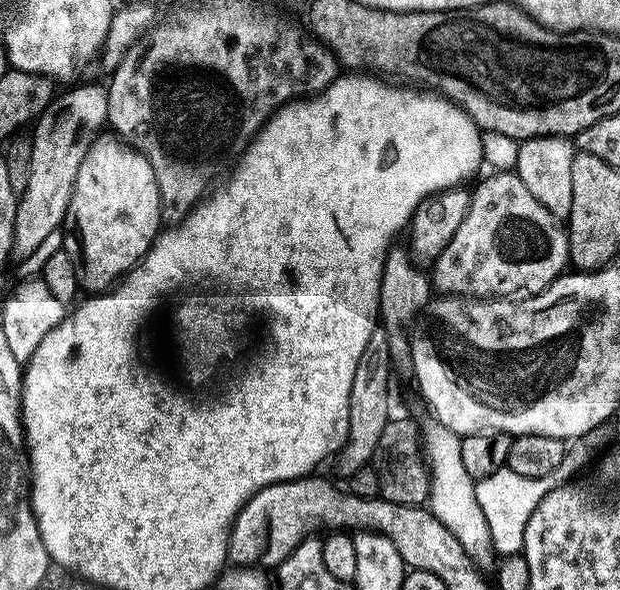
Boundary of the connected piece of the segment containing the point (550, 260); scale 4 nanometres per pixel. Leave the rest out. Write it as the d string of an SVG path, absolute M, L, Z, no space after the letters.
M494 172L479 184L470 194L470 206L466 210L460 228L456 228L456 236L452 236L452 240L448 244L448 248L444 248L444 252L440 252L440 256L432 263L432 286L435 291L438 290L442 294L470 294L478 300L510 300L515 296L525 292L527 295L533 296L539 294L540 291L546 290L560 275L567 269L568 259L570 257L570 244L568 234L559 223L554 221L548 211L544 208L544 204L540 204L536 200L536 196L532 196L532 192L528 192L528 188L524 188L524 184L519 180L517 173L514 172Z

